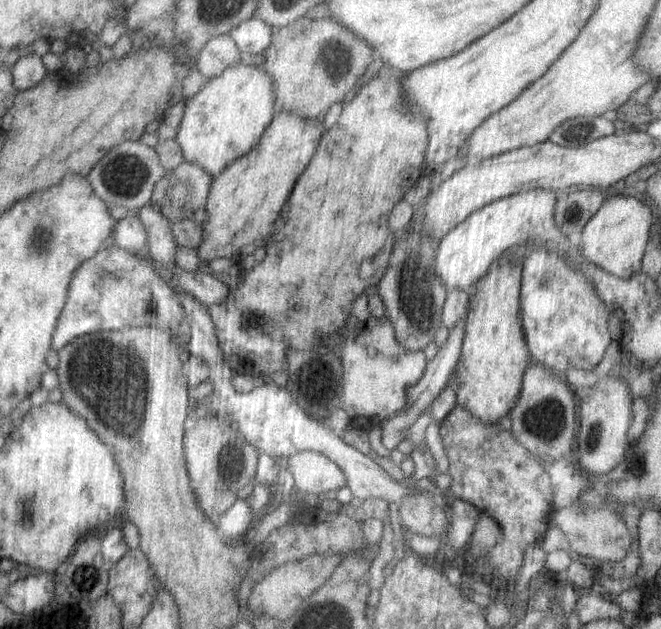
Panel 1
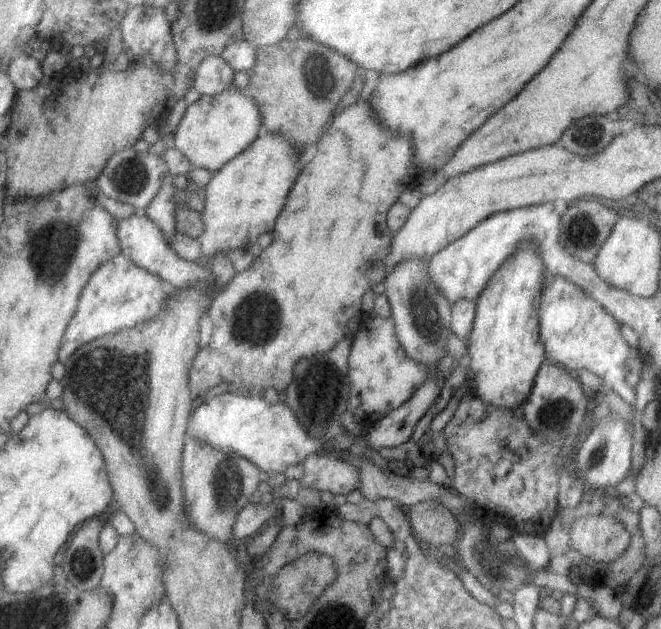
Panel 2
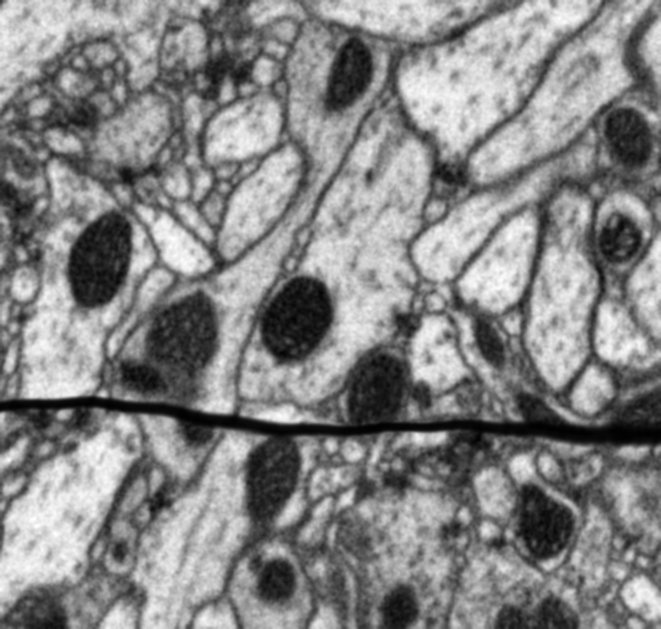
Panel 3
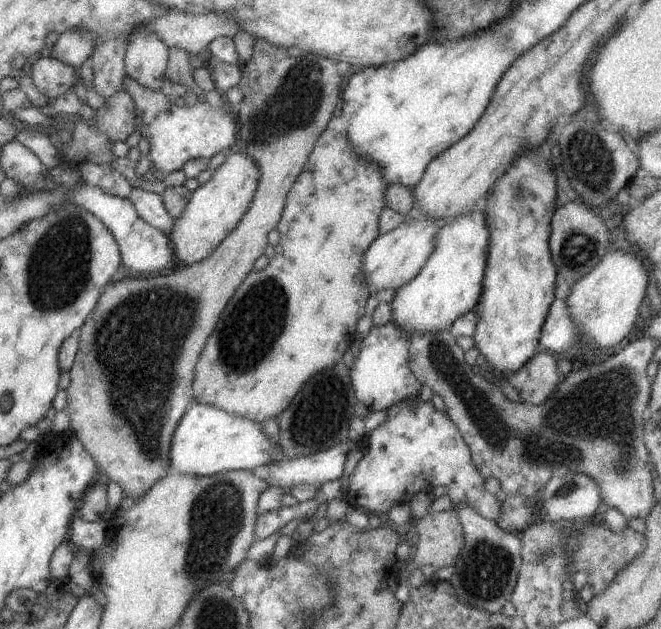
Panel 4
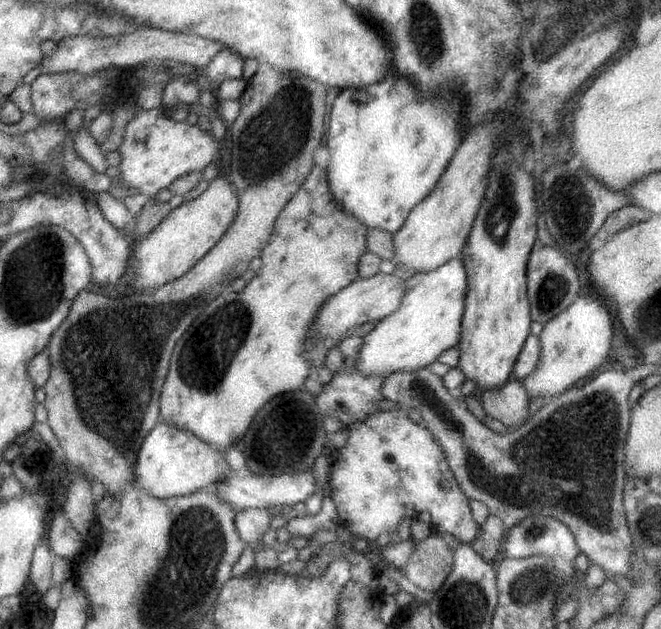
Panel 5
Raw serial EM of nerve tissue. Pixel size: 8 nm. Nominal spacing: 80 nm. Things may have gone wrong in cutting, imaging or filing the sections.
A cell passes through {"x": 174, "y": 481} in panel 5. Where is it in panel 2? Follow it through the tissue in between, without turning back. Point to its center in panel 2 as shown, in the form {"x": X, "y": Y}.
{"x": 269, "y": 435}

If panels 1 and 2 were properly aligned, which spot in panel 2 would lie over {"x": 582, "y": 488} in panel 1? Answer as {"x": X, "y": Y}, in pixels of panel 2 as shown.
{"x": 590, "y": 489}

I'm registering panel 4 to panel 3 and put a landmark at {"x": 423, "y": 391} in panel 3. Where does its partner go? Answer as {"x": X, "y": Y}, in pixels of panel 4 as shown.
{"x": 366, "y": 406}

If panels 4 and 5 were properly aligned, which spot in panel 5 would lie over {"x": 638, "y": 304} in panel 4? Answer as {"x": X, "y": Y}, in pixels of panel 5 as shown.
{"x": 614, "y": 337}

